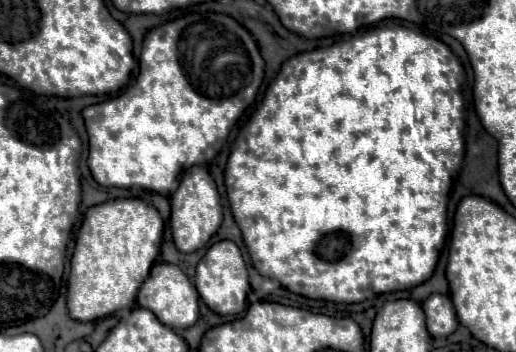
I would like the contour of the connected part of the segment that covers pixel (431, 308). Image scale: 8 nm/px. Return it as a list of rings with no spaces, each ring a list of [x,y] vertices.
[[[431,294],[423,302],[427,316],[427,330],[431,336],[449,336],[457,330],[459,322],[449,294]]]

